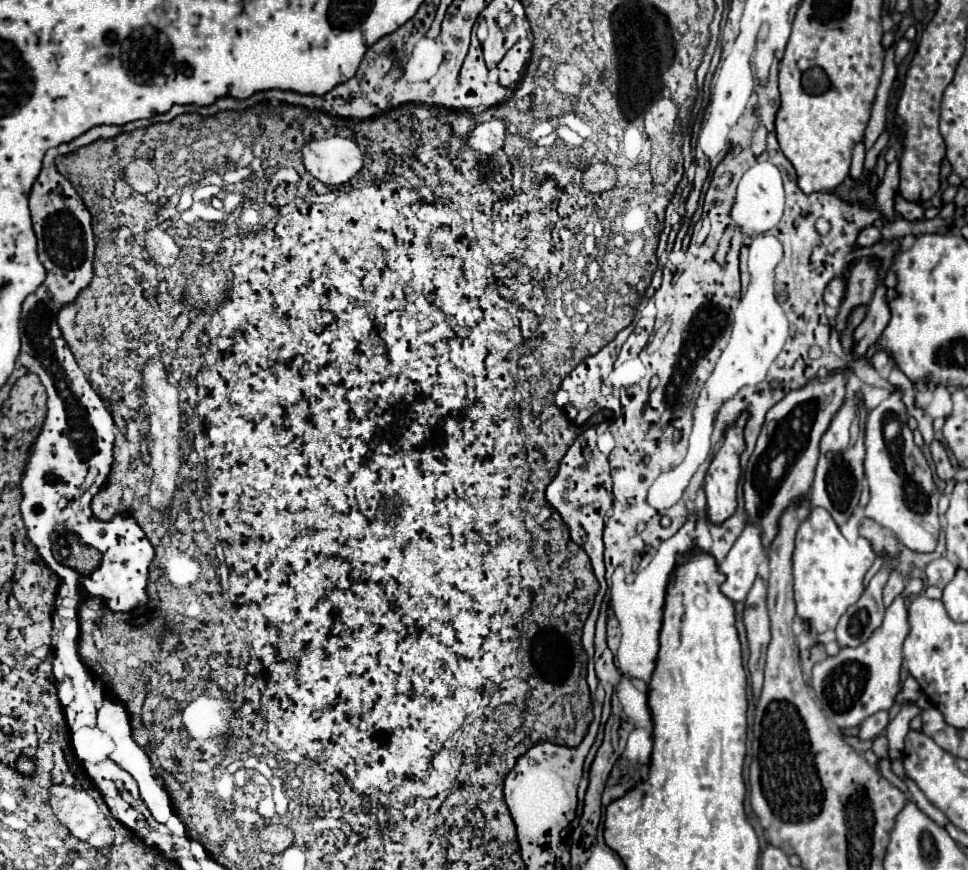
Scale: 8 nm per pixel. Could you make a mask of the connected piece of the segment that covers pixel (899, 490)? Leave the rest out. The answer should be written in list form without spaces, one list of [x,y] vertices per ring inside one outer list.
[[[895,390],[867,416],[865,472],[869,478],[871,500],[865,508],[865,516],[873,518],[877,524],[885,528],[891,528],[907,548],[915,552],[931,552],[935,550],[939,536],[937,516],[939,490],[933,484],[931,468],[923,452],[913,442],[907,418],[909,418],[907,406],[899,390]]]

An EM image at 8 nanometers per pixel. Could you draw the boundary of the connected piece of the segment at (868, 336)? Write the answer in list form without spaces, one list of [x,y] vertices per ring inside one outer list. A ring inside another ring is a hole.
[[[879,284],[871,302],[869,302],[865,320],[859,324],[859,328],[853,334],[855,336],[855,356],[857,358],[863,356],[865,350],[879,340],[881,332],[887,328],[887,324],[891,320],[891,310],[889,310],[889,302],[887,302],[885,294],[887,294],[887,286]]]

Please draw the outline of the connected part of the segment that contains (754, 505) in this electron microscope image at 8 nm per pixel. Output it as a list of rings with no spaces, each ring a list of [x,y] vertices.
[[[833,372],[827,382],[811,380],[807,386],[789,392],[765,416],[765,424],[757,438],[753,456],[743,474],[743,498],[747,522],[761,530],[761,542],[767,550],[779,532],[779,518],[789,506],[797,506],[807,498],[815,464],[819,458],[819,440],[829,428],[835,412],[845,398],[847,374]]]

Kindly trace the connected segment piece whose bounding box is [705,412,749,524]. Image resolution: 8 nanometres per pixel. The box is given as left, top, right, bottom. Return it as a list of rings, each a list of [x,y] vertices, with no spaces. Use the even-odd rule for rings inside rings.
[[[743,412],[737,420],[735,426],[729,428],[729,432],[725,434],[721,446],[717,448],[713,460],[711,460],[711,466],[707,470],[707,476],[705,476],[705,494],[707,494],[707,512],[709,512],[709,520],[715,522],[715,524],[721,524],[723,520],[727,520],[731,514],[735,514],[735,508],[737,508],[737,482],[739,482],[739,454],[745,450],[745,442],[743,442],[743,426],[747,422],[749,414]]]

